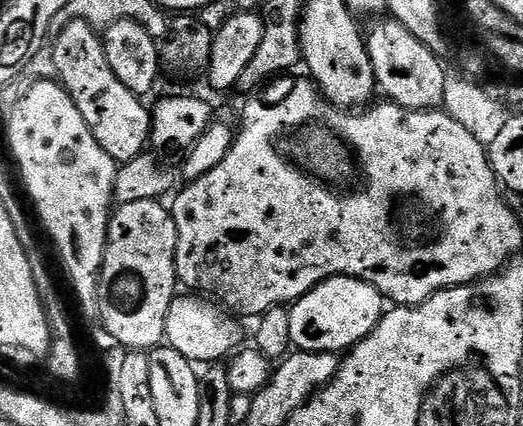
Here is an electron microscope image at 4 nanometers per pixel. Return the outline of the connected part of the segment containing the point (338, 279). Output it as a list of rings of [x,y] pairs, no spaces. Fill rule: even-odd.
[[[333,276],[289,305],[292,345],[299,352],[345,353],[359,344],[384,315],[384,297],[368,282],[354,276]]]

